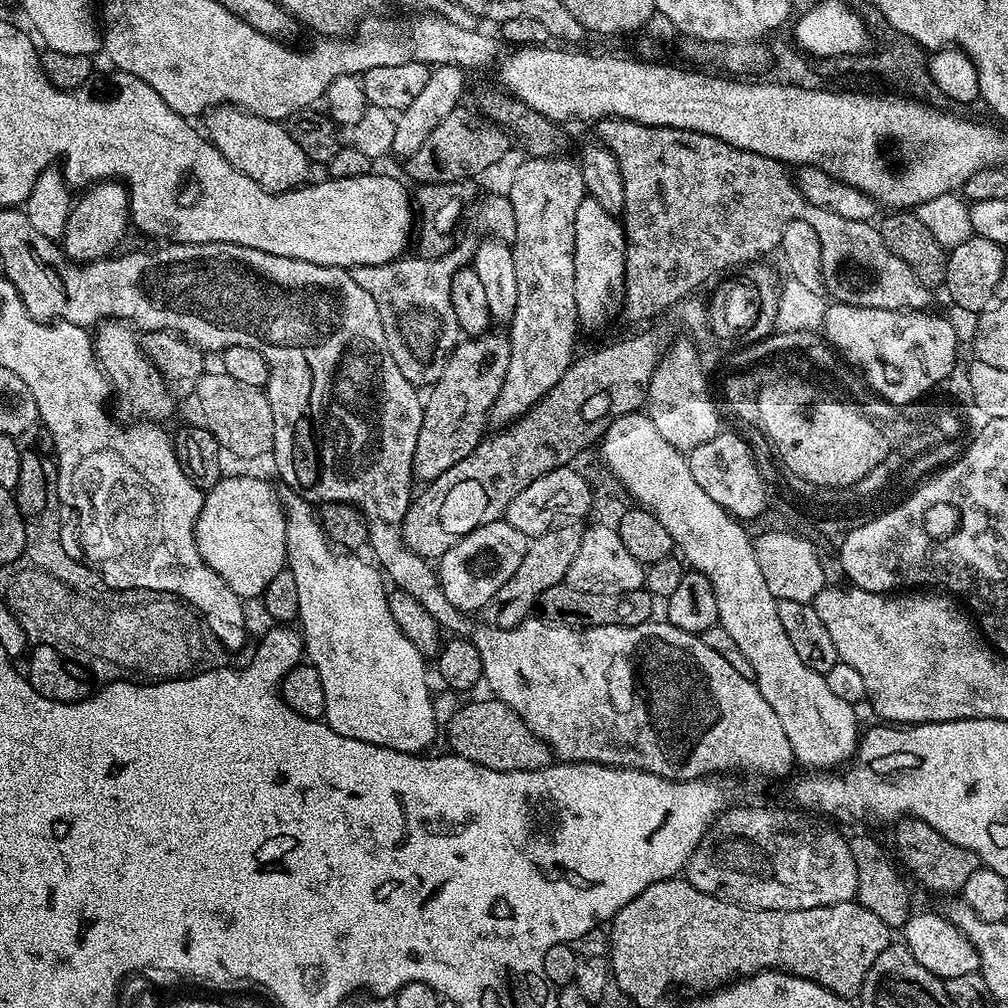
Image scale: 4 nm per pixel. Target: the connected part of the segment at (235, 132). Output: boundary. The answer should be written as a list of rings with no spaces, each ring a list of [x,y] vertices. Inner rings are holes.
[[[217,106],[203,120],[206,135],[220,151],[222,158],[226,158],[226,162],[230,162],[234,170],[242,170],[246,178],[254,178],[258,186],[271,192],[285,192],[299,188],[309,179],[310,161],[306,154],[302,154],[302,146],[298,146],[298,142],[290,138],[283,123],[267,120],[235,106]]]

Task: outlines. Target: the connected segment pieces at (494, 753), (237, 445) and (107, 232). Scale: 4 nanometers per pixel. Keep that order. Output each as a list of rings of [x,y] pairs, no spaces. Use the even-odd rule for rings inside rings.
[[[487,698],[464,704],[448,720],[448,744],[453,753],[483,768],[499,772],[538,770],[553,763],[554,753],[510,706]]]
[[[208,370],[200,377],[194,400],[200,403],[200,412],[204,415],[202,417],[204,427],[210,430],[210,434],[214,434],[214,438],[227,455],[229,452],[230,455],[241,456],[244,460],[256,460],[259,456],[267,457],[271,453],[274,442],[274,414],[270,414],[267,391],[242,386],[242,382],[234,382],[234,378],[227,376],[223,370],[216,370],[216,372]]]
[[[102,180],[98,184],[91,185],[81,196],[84,197],[81,200],[79,197],[73,203],[72,213],[68,215],[62,247],[68,259],[89,264],[91,260],[111,257],[119,249],[116,247],[119,246],[124,231],[129,231],[128,189],[117,181]]]

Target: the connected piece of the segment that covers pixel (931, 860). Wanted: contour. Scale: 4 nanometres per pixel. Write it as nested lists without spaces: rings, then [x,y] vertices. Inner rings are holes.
[[[902,816],[895,821],[893,828],[896,828],[892,832],[892,840],[896,843],[894,852],[899,863],[906,872],[908,867],[907,875],[913,881],[916,879],[922,887],[929,888],[932,892],[959,893],[966,886],[966,878],[970,878],[970,874],[974,874],[974,870],[982,866],[973,852],[950,842],[941,832],[934,830],[917,816]]]

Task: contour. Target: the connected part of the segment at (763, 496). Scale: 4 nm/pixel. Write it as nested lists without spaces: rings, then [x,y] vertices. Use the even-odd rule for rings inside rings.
[[[721,430],[710,442],[702,442],[686,456],[690,474],[722,510],[736,517],[741,522],[749,522],[755,516],[763,517],[765,508],[770,503],[766,477],[759,472],[751,446],[747,444],[739,431]]]

